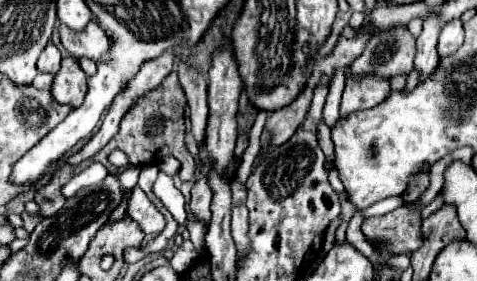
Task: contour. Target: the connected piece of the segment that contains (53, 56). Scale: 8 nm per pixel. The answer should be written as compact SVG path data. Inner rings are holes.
M48 43L46 49L42 51L40 59L38 59L38 71L42 71L42 73L50 73L50 75L56 75L58 69L60 69L60 59L62 59L62 55L60 55L58 47L56 47L54 43Z

